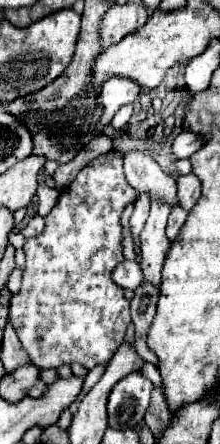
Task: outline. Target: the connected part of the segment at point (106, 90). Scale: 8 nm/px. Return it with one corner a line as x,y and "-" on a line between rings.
110,78
106,84
102,84
102,92
98,96
100,106
104,110
100,122
96,124
96,130
102,130
104,124
108,124
114,114
128,102
134,102
140,94
140,86
132,80
126,78

